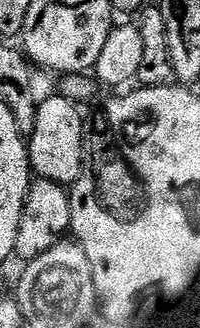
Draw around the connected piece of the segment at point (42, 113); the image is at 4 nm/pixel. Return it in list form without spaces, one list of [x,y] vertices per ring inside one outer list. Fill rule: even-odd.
[[[55,93],[51,99],[43,98],[38,104],[34,132],[28,136],[30,165],[33,174],[40,179],[53,183],[72,185],[82,172],[84,157],[84,115],[77,111],[75,100],[67,99],[61,93]]]

